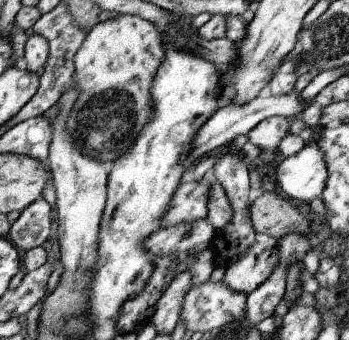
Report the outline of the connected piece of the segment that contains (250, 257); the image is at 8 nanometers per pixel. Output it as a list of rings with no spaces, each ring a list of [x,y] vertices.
[[[257,237],[236,262],[225,268],[223,280],[226,288],[248,295],[263,284],[278,264],[276,244],[276,238]]]

